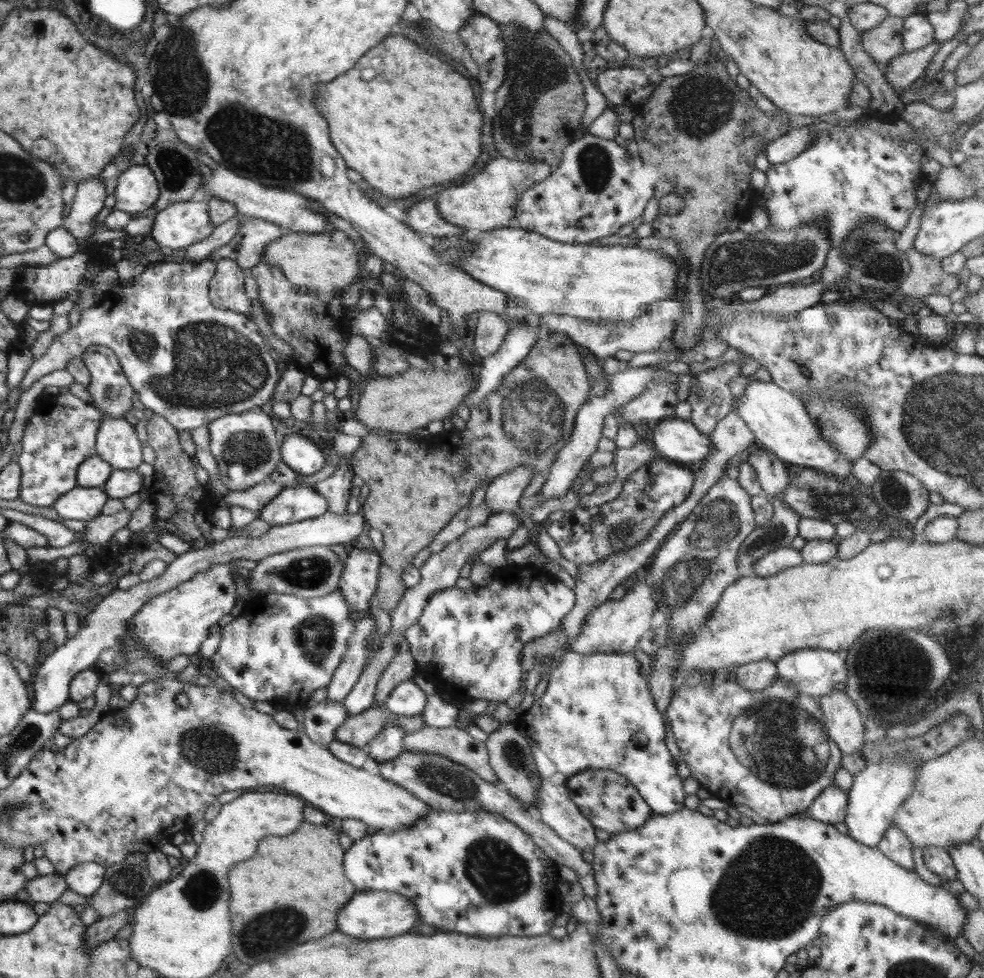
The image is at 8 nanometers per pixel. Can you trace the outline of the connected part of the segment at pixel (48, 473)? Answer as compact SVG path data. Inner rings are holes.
M70 391L45 397L35 414L28 420L22 439L22 452L18 456L21 465L21 492L24 502L34 506L50 506L62 494L77 487L77 470L86 460L97 454L97 432L104 420L102 413L92 404L72 395Z

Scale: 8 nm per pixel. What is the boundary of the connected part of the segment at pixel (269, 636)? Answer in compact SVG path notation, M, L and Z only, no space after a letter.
M339 588L314 598L274 592L266 597L266 606L260 609L247 608L221 629L218 650L210 659L212 670L216 670L220 678L228 682L228 686L236 688L252 701L265 703L286 699L303 706L316 690L327 687L331 682L334 671L348 650L349 638L357 621L350 619L352 610Z

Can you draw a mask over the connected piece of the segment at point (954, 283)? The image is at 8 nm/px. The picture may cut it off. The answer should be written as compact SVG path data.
M913 248L908 250L907 254L911 270L898 288L904 294L924 298L929 294L949 296L958 290L958 277L946 274L942 270L942 261L939 258L918 254Z

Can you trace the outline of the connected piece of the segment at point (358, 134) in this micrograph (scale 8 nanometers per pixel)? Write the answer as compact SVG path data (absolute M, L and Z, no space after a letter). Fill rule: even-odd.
M402 35L390 36L374 46L346 74L328 84L318 84L314 106L328 120L330 140L346 160L346 166L360 172L366 182L394 200L416 194L426 186L450 184L464 178L480 156L482 114L476 110L470 82ZM362 70L368 70L368 78L362 76Z

